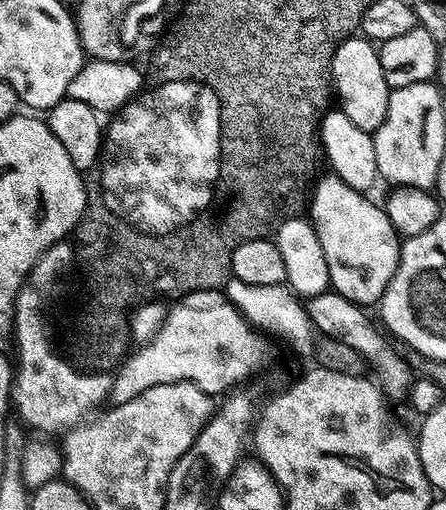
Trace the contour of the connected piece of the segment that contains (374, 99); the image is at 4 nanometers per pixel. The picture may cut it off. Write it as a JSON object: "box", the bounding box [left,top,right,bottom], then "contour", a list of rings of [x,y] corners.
{"box":[330,35,389,134],"contour":[[[363,35],[347,37],[334,51],[332,68],[330,70],[330,81],[334,86],[335,100],[340,100],[339,112],[354,123],[354,127],[362,127],[362,131],[373,134],[378,127],[382,127],[382,119],[386,119],[386,107],[388,106],[389,88],[386,83],[386,75],[382,75],[382,63],[377,46]]]}

